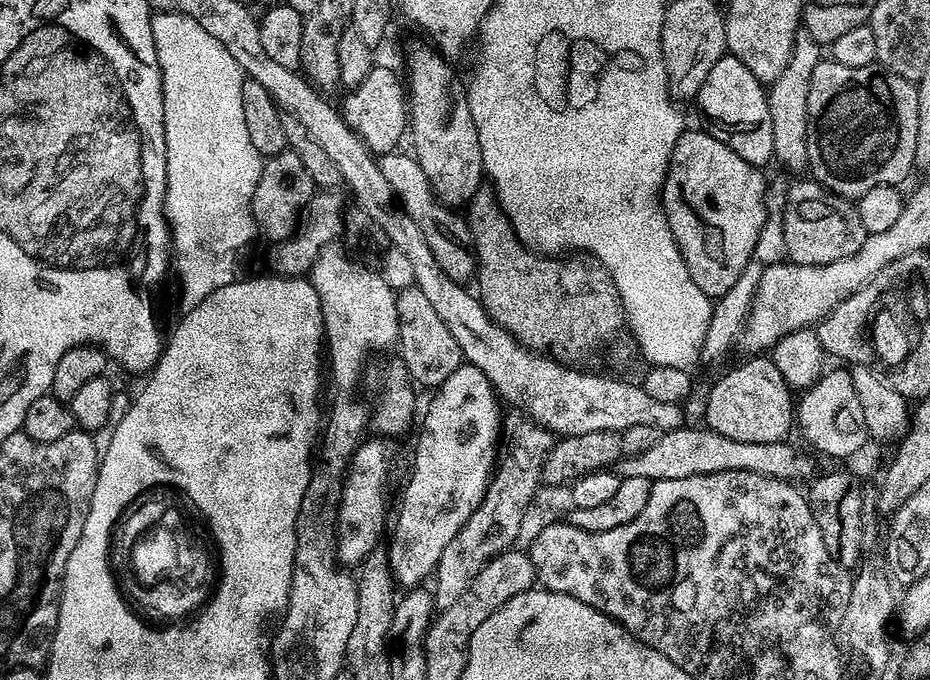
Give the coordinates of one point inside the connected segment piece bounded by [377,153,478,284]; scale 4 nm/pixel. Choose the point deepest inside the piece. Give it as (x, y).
(405, 175)

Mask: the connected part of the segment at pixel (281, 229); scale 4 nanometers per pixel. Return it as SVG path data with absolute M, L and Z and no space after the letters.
M285 150L264 160L264 169L258 178L258 186L252 199L252 213L261 237L279 242L288 239L300 223L300 214L314 195L314 185L306 166L296 151Z

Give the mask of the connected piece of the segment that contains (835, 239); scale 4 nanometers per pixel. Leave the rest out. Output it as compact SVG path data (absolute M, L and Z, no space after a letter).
M811 178L789 183L784 197L784 250L794 264L818 266L850 258L862 246L866 233L851 199L837 196Z

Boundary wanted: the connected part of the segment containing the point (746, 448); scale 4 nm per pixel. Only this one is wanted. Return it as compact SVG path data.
M683 426L672 432L661 431L658 442L650 446L650 450L642 450L642 454L624 456L616 460L614 471L623 478L646 478L653 482L670 478L690 478L705 476L711 472L722 470L746 470L761 472L764 476L773 476L789 482L808 482L813 479L812 460L804 452L795 452L791 443L755 444L754 442L734 442L734 438L726 438L722 434L712 432L707 426L690 428Z

